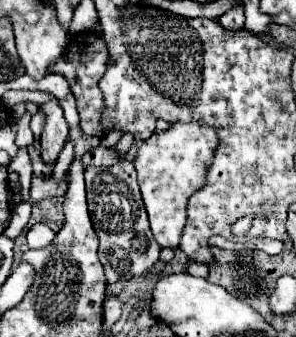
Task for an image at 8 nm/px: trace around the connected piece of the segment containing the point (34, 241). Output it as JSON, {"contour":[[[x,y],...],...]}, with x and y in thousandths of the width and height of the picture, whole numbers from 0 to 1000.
{"contour":[[[125,662],[125,668],[111,668],[111,674],[98,680],[98,691],[91,691],[91,721],[98,721],[105,739],[132,739],[132,733],[166,727],[166,715],[172,715],[179,703],[186,703],[186,685],[179,685],[166,668]]]}

